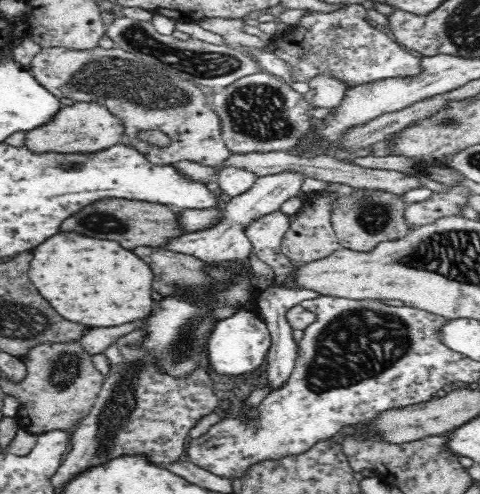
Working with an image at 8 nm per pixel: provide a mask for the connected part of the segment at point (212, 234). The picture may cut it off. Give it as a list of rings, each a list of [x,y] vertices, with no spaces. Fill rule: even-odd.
[[[291,171],[273,175],[273,177],[259,177],[257,183],[249,191],[245,191],[239,197],[233,197],[233,199],[227,201],[227,207],[225,207],[223,217],[221,217],[219,223],[215,223],[213,227],[201,229],[201,231],[193,231],[193,233],[175,237],[163,249],[169,249],[173,253],[185,253],[185,255],[191,255],[191,257],[197,257],[197,259],[205,261],[209,265],[207,275],[211,279],[215,279],[215,283],[219,283],[219,285],[229,285],[233,281],[233,275],[229,275],[229,271],[225,271],[225,269],[219,269],[217,263],[227,261],[229,265],[233,265],[233,263],[247,265],[249,263],[249,253],[253,251],[253,243],[245,235],[245,229],[249,225],[253,225],[255,221],[259,221],[261,217],[279,211],[281,205],[287,199],[303,195],[301,193],[301,183],[303,181],[305,181],[305,177],[301,173],[291,173]]]

